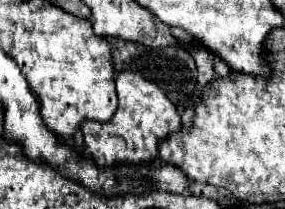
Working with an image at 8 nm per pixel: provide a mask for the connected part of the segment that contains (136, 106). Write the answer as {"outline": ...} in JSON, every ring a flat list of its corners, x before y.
{"outline":[[128,71,118,73,116,93,118,93,118,109,110,121,106,123,84,121,80,125,88,153,94,157,98,167,114,165,118,161,146,163,156,159,158,141,170,133,176,133,182,125,176,107,156,83,144,79,138,73,128,73]]}

